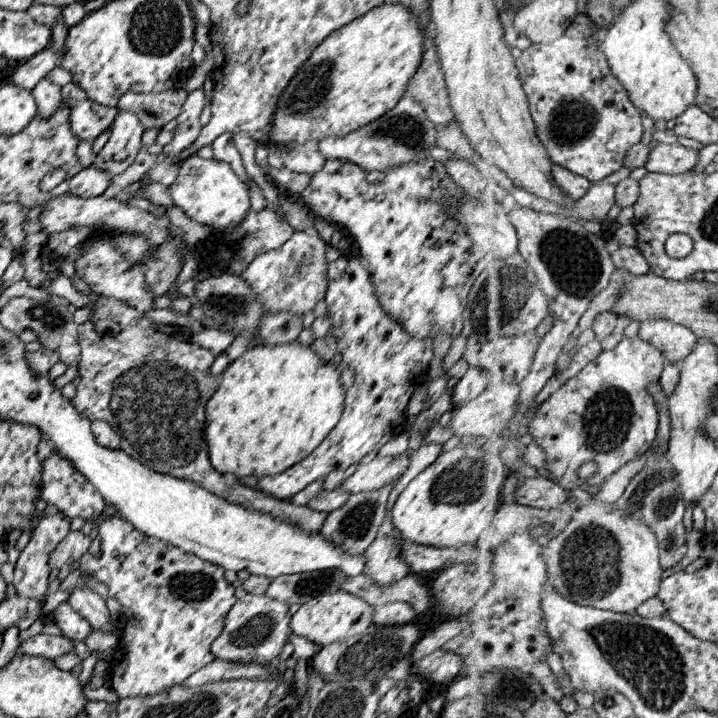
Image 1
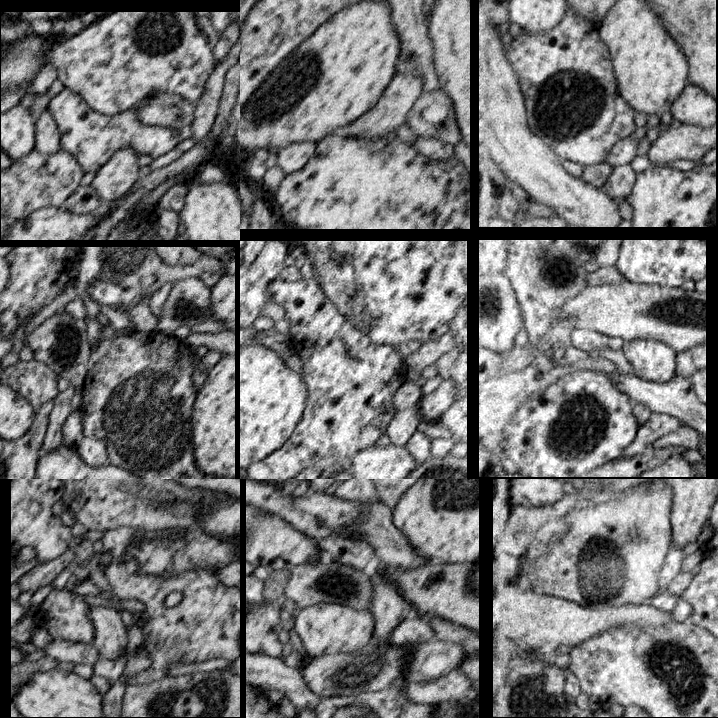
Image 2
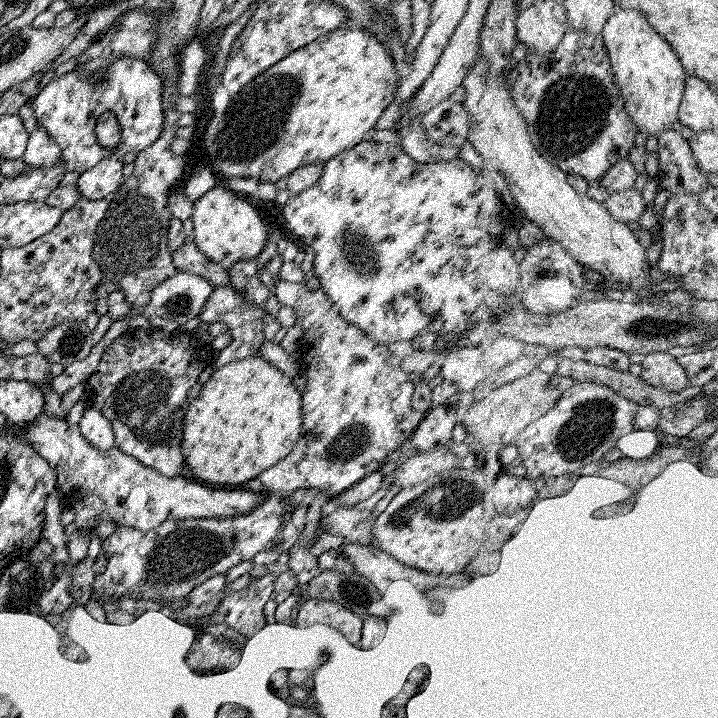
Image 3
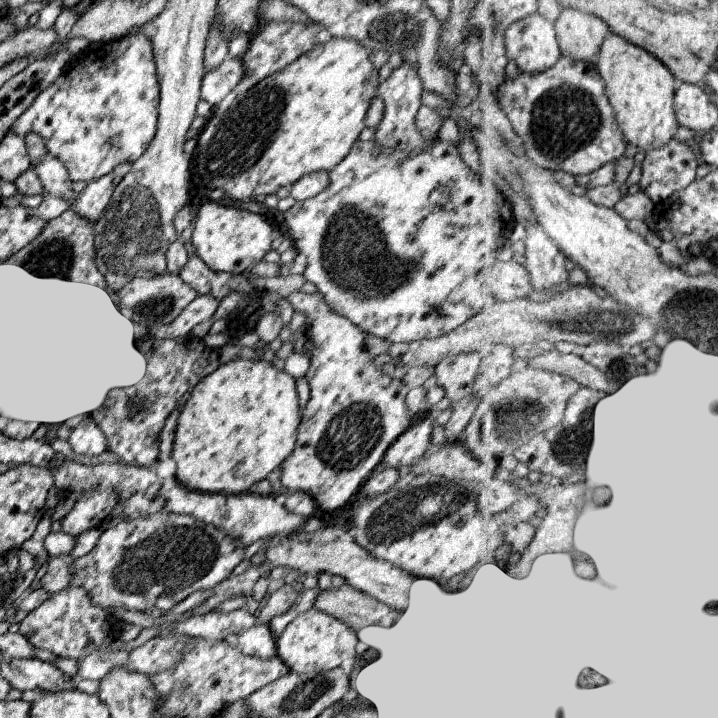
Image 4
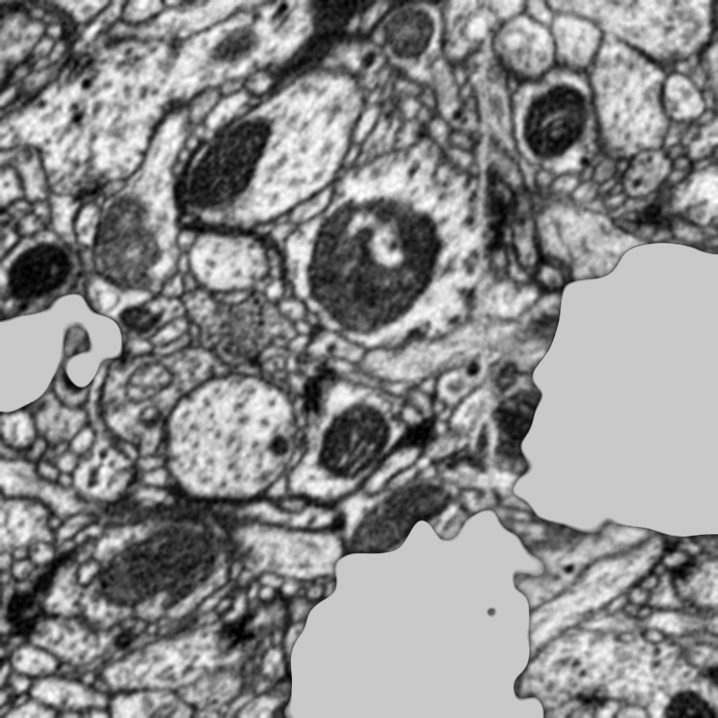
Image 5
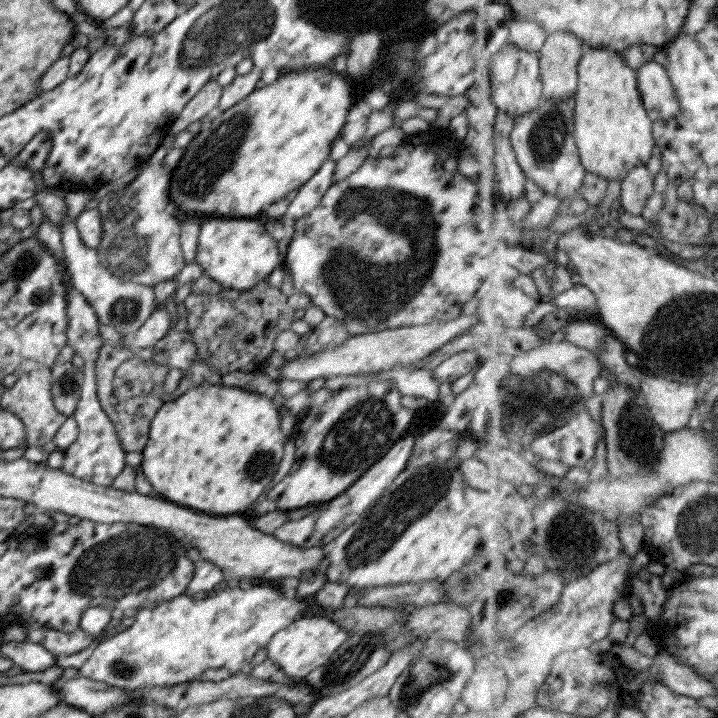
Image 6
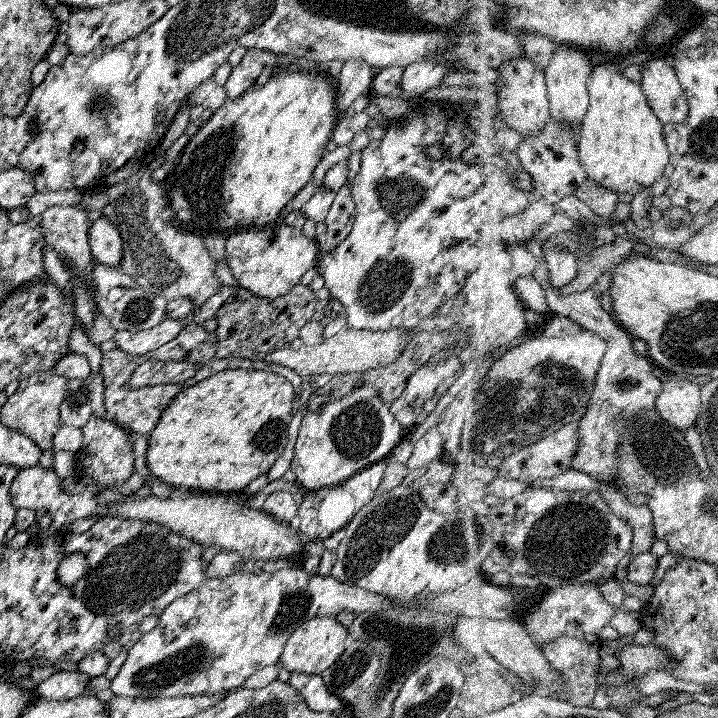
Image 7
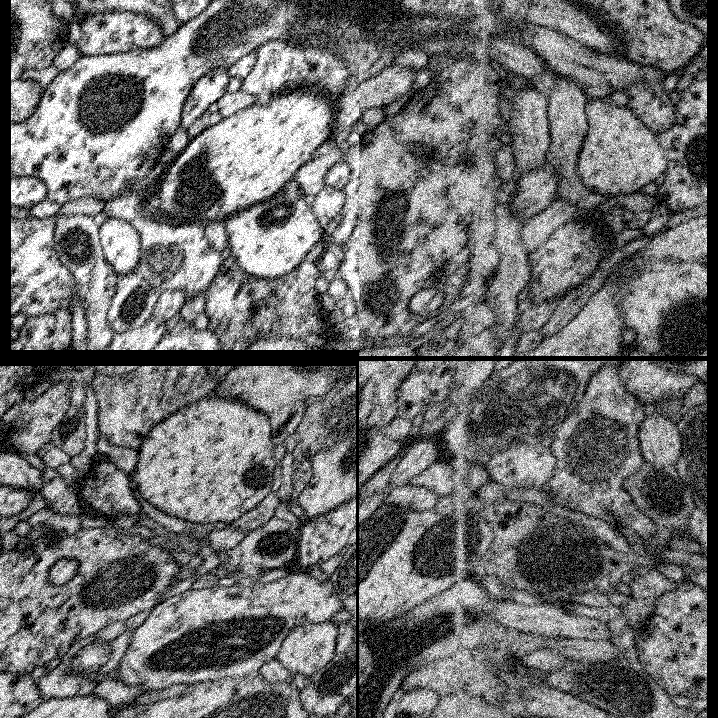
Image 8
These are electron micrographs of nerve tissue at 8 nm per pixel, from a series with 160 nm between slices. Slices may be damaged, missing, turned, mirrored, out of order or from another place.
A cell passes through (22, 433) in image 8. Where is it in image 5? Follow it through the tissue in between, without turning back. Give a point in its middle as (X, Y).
(57, 424)

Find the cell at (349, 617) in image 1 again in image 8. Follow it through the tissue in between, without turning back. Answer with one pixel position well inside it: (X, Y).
(304, 650)

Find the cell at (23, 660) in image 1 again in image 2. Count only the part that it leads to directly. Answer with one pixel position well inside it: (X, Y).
(63, 704)

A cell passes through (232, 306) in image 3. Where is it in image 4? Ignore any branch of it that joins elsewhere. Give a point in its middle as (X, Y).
(199, 310)

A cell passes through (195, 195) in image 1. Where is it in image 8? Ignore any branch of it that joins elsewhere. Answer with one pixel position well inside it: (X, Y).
(268, 239)

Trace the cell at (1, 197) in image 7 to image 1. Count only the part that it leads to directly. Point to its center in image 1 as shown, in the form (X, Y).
(14, 110)

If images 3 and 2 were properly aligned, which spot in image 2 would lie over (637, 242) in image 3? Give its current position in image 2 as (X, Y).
(625, 214)

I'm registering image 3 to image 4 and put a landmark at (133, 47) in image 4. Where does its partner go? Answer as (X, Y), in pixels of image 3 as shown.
(125, 46)

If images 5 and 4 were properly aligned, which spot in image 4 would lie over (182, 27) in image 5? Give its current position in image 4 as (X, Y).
(182, 6)

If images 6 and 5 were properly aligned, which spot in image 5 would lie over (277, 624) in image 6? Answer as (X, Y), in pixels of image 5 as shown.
(289, 626)

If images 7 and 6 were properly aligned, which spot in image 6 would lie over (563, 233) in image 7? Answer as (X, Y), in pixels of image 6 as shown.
(556, 239)

